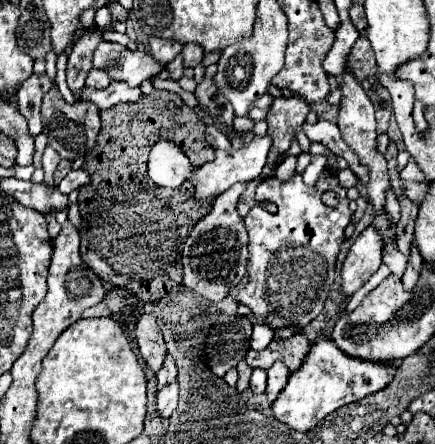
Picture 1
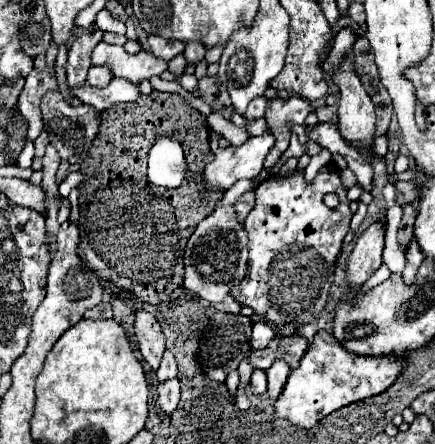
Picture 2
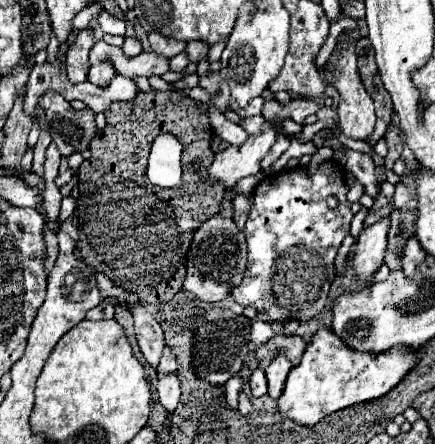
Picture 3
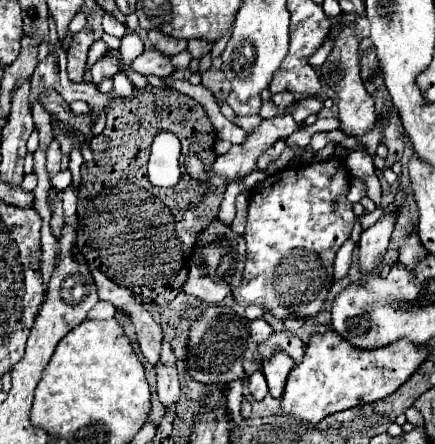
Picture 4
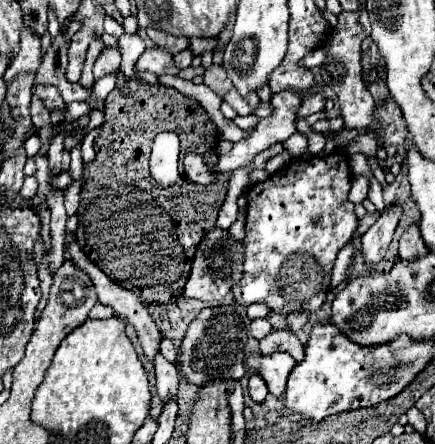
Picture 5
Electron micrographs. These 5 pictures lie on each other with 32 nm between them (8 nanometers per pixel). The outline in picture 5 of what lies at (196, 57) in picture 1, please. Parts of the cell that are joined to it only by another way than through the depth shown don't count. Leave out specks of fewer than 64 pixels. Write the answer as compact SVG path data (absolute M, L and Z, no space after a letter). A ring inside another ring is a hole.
M218 36L216 38L190 38L190 48L194 56L200 56L206 50L214 50L216 44L218 44Z

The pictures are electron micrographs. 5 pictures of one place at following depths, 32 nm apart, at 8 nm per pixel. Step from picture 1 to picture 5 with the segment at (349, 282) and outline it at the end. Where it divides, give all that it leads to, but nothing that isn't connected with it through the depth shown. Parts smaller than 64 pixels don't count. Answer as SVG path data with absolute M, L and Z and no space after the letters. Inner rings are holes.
M392 204L384 208L380 218L374 222L374 226L370 226L370 230L362 236L362 254L370 266L376 266L378 262L384 260L384 254L392 242L400 216L402 216L400 204Z

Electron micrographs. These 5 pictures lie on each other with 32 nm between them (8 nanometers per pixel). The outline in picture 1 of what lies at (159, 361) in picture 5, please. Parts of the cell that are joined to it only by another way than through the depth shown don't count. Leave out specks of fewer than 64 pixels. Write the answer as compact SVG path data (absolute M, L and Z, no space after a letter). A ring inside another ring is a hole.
M170 382L158 390L158 400L156 400L156 412L162 418L170 418L170 414L176 410L178 404L178 382Z

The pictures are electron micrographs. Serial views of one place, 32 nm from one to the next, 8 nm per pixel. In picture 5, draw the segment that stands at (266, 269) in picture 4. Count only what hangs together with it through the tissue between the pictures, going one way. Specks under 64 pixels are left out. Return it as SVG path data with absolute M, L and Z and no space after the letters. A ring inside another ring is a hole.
M334 150L328 156L292 158L276 174L264 182L256 182L246 190L246 240L244 240L244 274L232 288L238 304L268 304L276 314L290 314L296 310L316 312L324 304L334 260L338 252L350 242L358 222L354 204L348 200L352 186L352 170L348 154Z

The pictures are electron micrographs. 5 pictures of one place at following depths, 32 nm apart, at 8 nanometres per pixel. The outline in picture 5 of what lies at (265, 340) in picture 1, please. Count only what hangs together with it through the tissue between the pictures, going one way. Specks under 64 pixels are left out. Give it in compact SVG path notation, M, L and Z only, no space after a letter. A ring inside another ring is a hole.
M256 318L256 320L252 320L250 330L252 330L252 336L254 336L256 340L262 340L262 338L272 330L272 326L270 326L270 322L268 322L266 318Z

